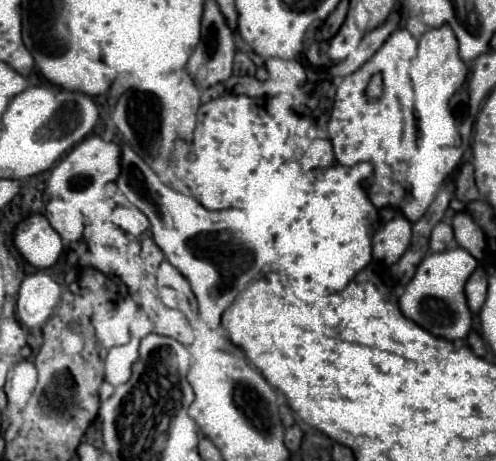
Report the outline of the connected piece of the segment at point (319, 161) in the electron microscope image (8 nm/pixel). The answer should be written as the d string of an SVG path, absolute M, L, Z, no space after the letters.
M312 140L308 152L304 152L304 156L300 158L300 166L304 172L316 170L316 168L330 168L334 164L334 152L332 152L332 144L330 140Z

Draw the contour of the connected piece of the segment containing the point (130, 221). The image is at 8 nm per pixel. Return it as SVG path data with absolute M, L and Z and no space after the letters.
M116 204L112 210L112 216L110 216L110 222L116 228L120 228L124 234L134 236L134 238L148 232L148 228L150 228L148 218L138 208L128 206L128 204Z

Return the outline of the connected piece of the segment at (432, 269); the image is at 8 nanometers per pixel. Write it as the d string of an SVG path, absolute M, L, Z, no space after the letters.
M452 248L438 254L428 254L410 284L406 286L404 294L400 296L400 310L404 316L420 324L424 330L428 330L434 336L446 338L446 340L460 340L466 338L472 324L472 314L466 304L464 286L474 268L478 266L478 260L464 248Z

